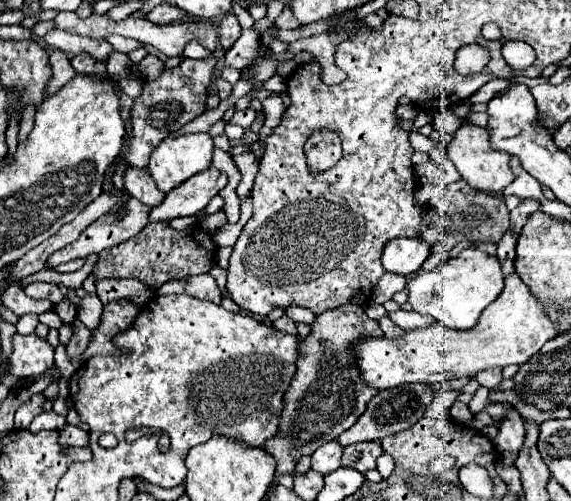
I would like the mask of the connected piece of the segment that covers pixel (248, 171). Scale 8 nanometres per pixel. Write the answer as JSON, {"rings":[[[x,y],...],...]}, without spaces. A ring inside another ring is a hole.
{"rings":[[[247,151],[247,153],[243,153],[243,155],[233,155],[233,161],[235,161],[235,165],[237,165],[239,171],[241,171],[241,183],[239,183],[239,187],[237,187],[237,195],[243,199],[243,197],[249,195],[251,189],[253,189],[253,179],[255,179],[255,175],[257,175],[257,171],[259,171],[257,157],[255,157],[251,151]]]}

